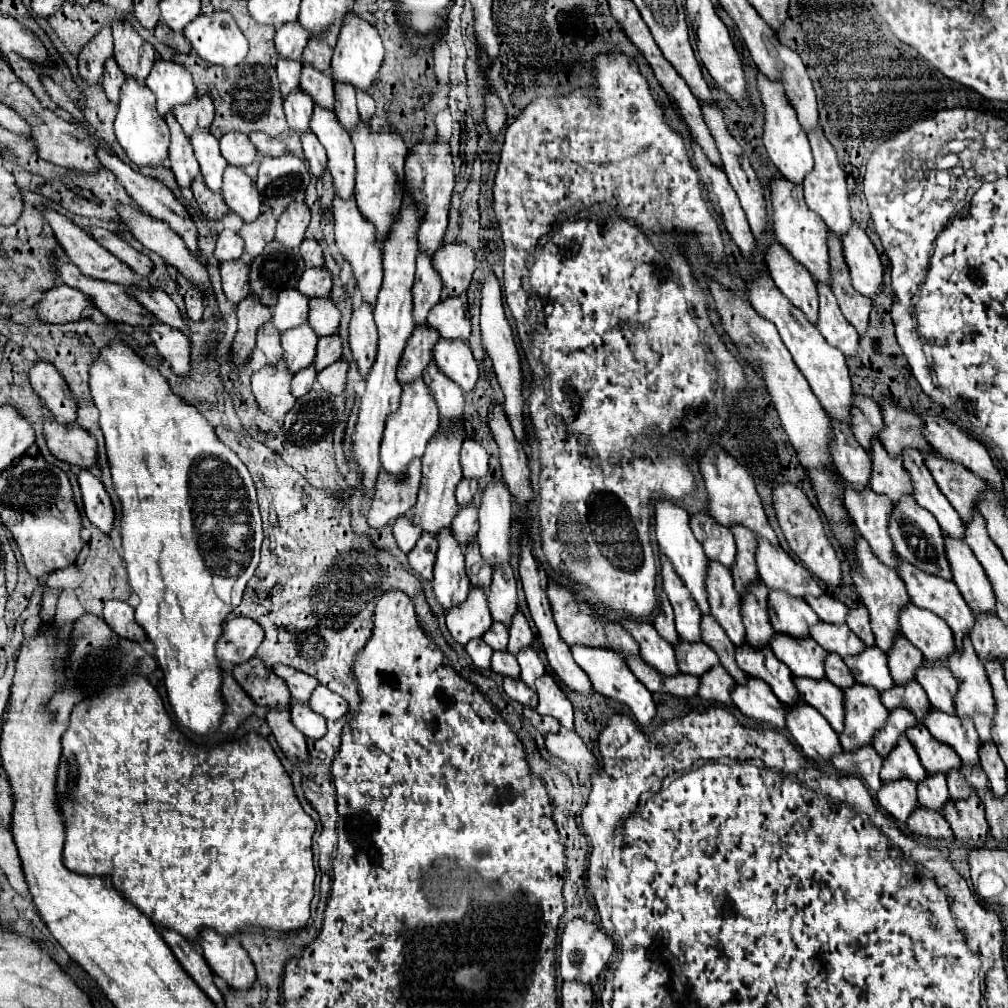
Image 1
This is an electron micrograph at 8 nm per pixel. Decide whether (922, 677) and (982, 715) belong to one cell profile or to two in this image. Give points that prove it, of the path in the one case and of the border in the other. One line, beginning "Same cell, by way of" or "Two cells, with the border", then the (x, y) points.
Two cells, with the border (947, 664), (947, 666), (950, 668), (950, 671), (954, 674), (954, 677), (957, 679), (958, 682), (958, 692), (957, 695), (954, 697), (956, 714)

